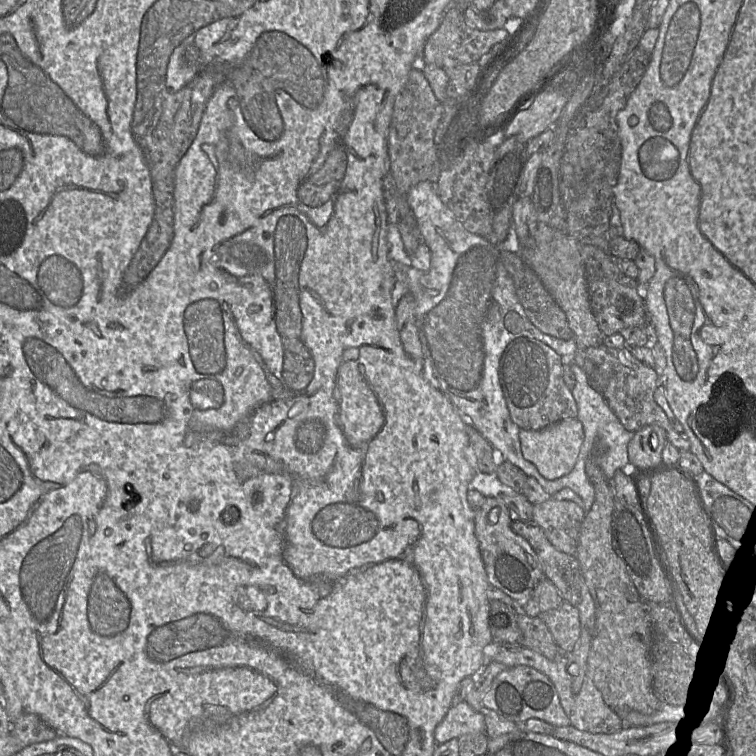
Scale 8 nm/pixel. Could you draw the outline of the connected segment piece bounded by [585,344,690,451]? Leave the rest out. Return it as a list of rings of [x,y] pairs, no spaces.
[[[602,344],[588,348],[585,356],[593,364],[589,377],[590,386],[603,395],[626,430],[636,432],[647,425],[658,425],[666,432],[668,441],[679,451],[690,451],[687,437],[681,437],[673,429],[665,412],[654,399],[654,392],[661,384],[661,377],[654,368],[636,359],[627,347],[610,348]]]

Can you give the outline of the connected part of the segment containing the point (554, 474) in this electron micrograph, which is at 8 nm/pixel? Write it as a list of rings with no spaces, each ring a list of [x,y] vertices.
[[[569,418],[540,430],[520,429],[519,439],[524,458],[534,464],[544,478],[555,480],[574,468],[584,441],[584,430],[577,418]]]

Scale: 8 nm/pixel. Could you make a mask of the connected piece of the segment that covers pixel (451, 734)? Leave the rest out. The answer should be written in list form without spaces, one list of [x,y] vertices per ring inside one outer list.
[[[466,701],[451,706],[443,720],[434,730],[437,744],[466,734],[485,732],[485,718],[482,712],[474,710]]]

